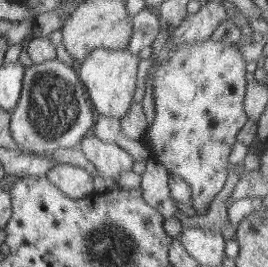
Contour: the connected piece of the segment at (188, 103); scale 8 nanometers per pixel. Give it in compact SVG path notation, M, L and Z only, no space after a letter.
M169 25L166 33L160 32L151 44L147 55L158 62L152 77L152 92L156 105L156 116L148 125L144 138L150 156L162 164L171 175L178 175L192 188L192 206L202 217L210 203L224 188L229 172L229 157L235 146L238 132L249 118L246 115L244 100L246 92L246 72L250 68L244 61L237 43L208 38L205 41L189 44L181 42L171 46L171 35L175 30Z

